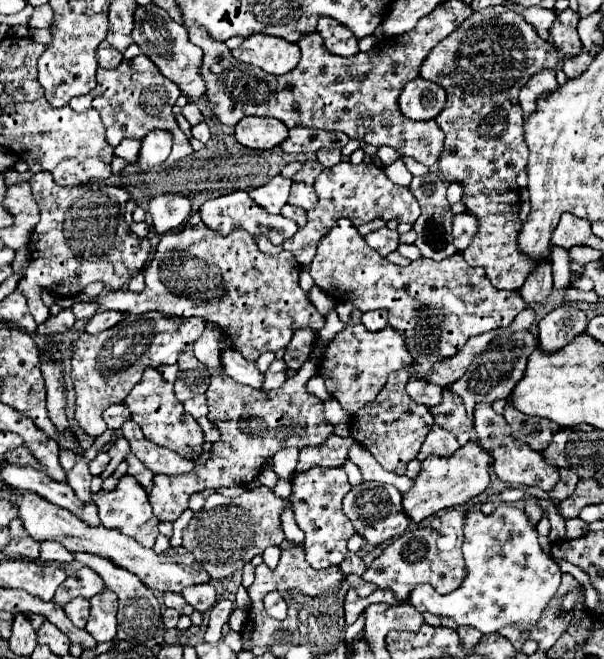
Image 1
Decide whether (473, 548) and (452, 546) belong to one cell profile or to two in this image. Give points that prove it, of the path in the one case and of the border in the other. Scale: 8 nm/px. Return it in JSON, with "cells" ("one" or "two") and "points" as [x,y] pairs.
{"cells":"two","points":[[415,586],[429,583],[432,585],[433,590],[441,594],[451,593],[454,589],[458,588],[465,575],[465,561],[462,553],[465,516]]}

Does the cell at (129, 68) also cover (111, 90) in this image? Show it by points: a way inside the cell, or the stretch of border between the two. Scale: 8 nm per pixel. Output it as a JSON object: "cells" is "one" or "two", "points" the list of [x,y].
{"cells":"one","points":[[115,74]]}

